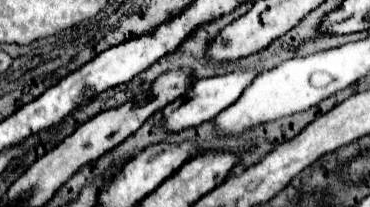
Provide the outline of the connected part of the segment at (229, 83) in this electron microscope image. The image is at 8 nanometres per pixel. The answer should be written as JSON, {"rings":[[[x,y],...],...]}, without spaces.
{"rings":[[[248,67],[248,69],[240,69],[236,73],[228,73],[228,75],[220,75],[220,77],[210,77],[210,79],[200,79],[194,87],[192,93],[188,93],[188,97],[180,97],[180,101],[172,101],[172,105],[166,105],[162,109],[164,113],[164,123],[170,131],[182,131],[188,127],[196,127],[204,121],[214,119],[220,111],[228,109],[228,105],[236,103],[238,97],[244,93],[244,89],[256,79],[256,75],[260,73],[258,67]]]}

